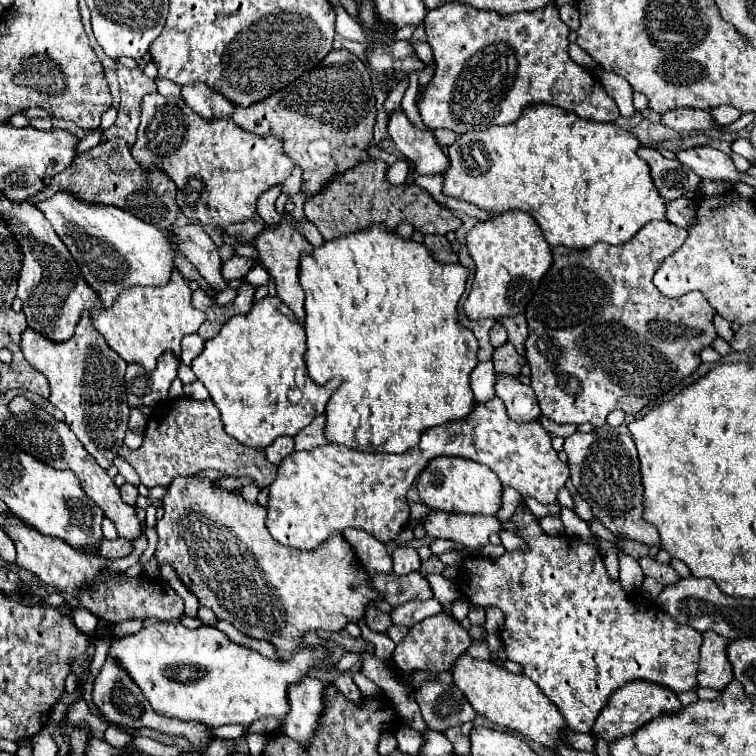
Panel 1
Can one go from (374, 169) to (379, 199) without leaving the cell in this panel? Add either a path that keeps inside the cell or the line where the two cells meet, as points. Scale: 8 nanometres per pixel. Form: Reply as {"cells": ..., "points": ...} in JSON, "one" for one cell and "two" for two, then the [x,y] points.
{"cells":"one","points":[[378,184]]}

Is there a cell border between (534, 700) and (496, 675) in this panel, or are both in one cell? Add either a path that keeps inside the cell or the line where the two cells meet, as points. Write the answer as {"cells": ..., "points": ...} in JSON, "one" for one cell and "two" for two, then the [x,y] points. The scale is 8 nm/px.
{"cells":"one","points":[[533,695],[519,695]]}

